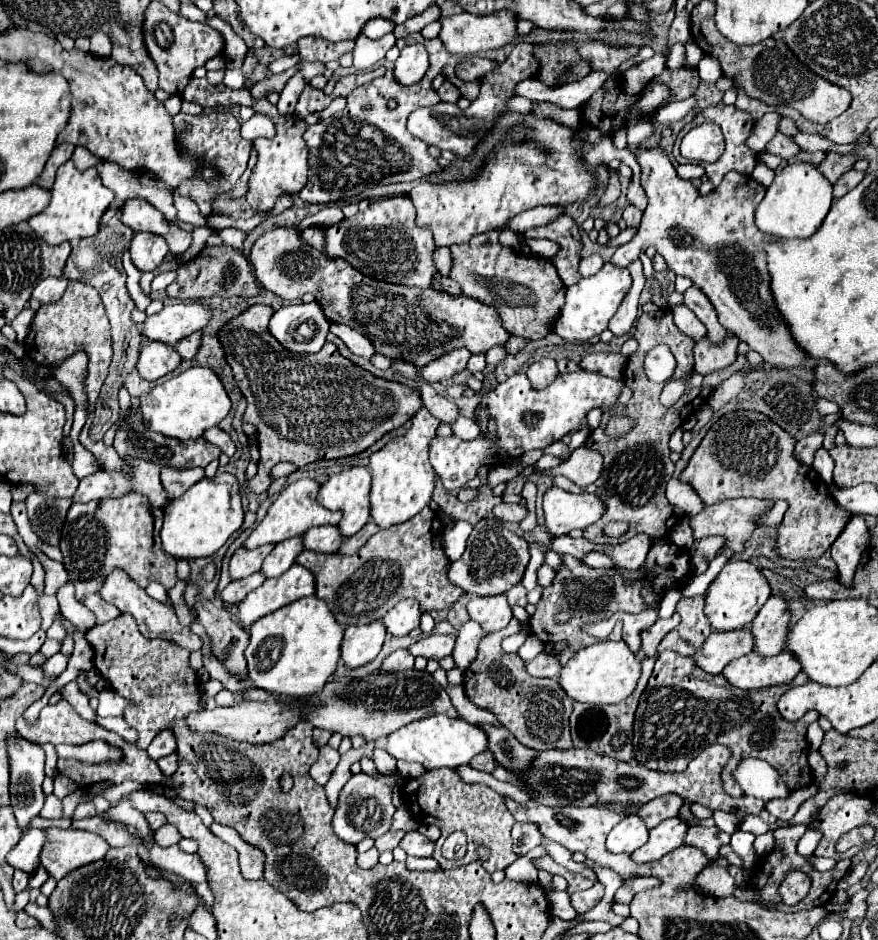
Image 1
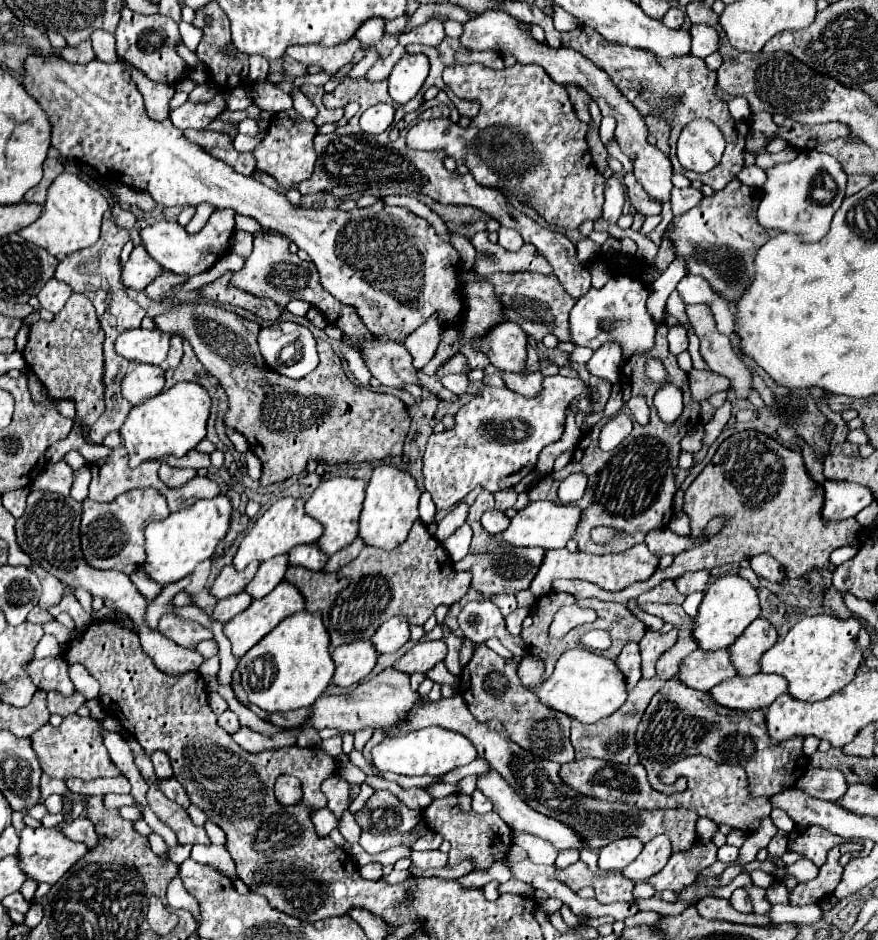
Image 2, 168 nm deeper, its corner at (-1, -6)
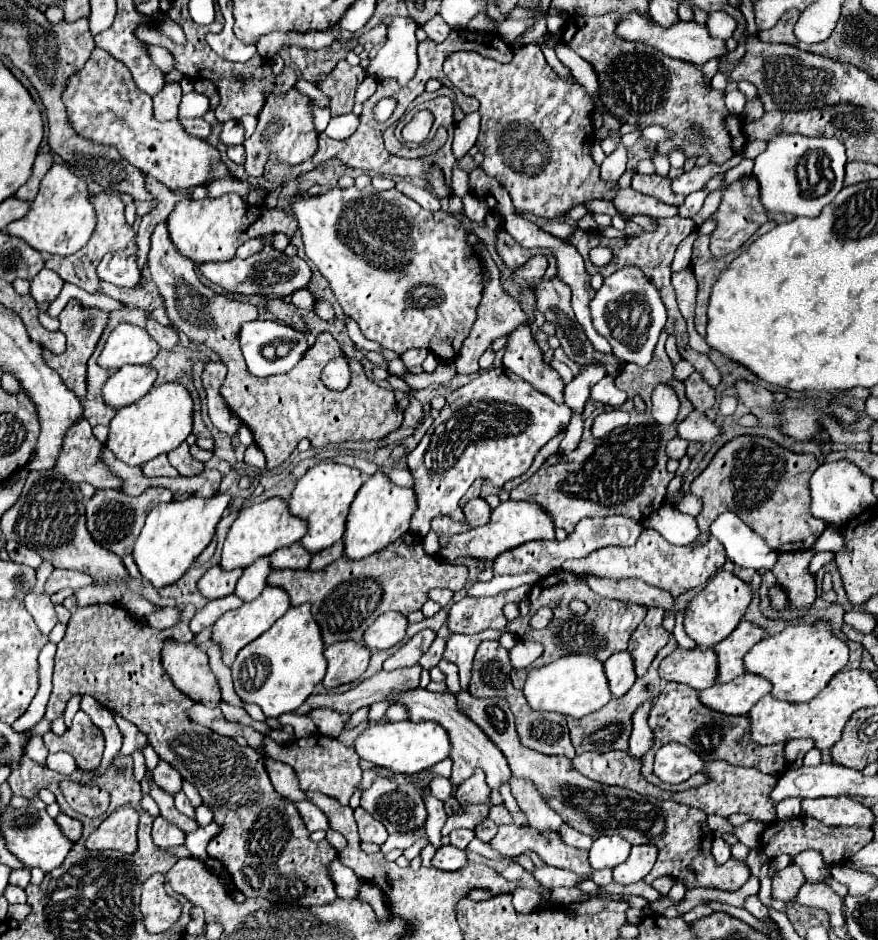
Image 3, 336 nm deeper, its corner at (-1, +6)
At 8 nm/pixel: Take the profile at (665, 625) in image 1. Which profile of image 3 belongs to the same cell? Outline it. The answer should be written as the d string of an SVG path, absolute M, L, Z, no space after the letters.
M649 609L647 617L641 621L641 625L633 631L629 639L627 651L633 657L635 675L643 677L657 655L657 651L669 641L669 633L663 629L663 609Z

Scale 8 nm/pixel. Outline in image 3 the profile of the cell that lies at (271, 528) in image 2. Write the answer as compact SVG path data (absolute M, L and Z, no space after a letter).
M273 497L263 503L255 503L251 507L243 507L231 525L227 539L223 543L223 553L221 553L221 569L231 571L231 569L245 569L249 567L255 559L259 557L269 557L273 551L289 547L299 541L307 533L307 523L289 515L287 513L287 501Z

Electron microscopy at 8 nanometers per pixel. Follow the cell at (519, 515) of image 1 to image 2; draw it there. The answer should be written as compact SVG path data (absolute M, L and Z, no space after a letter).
M485 511L481 517L481 525L489 531L489 533L501 533L503 529L507 529L507 515L503 511Z

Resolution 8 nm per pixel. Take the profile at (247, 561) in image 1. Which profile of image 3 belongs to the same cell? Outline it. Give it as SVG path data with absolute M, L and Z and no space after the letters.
M211 567L207 573L199 579L197 589L205 599L221 599L233 593L237 579L241 577L241 569L235 571L223 571L221 567Z

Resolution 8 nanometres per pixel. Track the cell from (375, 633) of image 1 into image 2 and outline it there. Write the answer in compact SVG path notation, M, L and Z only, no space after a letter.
M353 641L337 647L333 651L335 661L333 683L349 687L363 681L373 671L379 657L379 653L373 647L375 645L371 641Z

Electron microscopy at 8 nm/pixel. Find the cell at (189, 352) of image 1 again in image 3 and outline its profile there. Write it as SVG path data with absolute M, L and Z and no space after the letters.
M147 313L147 327L145 329L163 349L173 349L177 345L177 331L173 327L159 325L149 313Z

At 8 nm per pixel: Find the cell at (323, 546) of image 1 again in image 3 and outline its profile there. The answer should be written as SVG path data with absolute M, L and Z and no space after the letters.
M299 543L289 545L287 549L275 551L271 557L271 569L307 569L311 553L307 553Z

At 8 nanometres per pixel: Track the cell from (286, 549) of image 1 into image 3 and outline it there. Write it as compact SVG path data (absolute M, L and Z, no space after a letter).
M261 557L259 561L255 561L255 565L249 565L241 579L237 581L237 587L235 587L235 595L239 599L243 599L245 603L257 599L261 595L261 591L265 589L267 585L267 575L271 573L271 565L269 565L269 559L267 557Z

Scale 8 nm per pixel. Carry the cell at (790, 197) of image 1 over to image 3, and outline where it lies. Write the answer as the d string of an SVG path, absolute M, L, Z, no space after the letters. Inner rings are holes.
M779 133L773 139L767 141L767 149L755 159L753 175L757 177L761 185L761 201L765 209L769 211L781 211L781 213L791 213L791 215L805 215L805 217L817 217L825 205L829 205L835 195L843 187L843 177L845 177L845 147L837 139L823 139L823 137L807 137L801 133ZM807 151L819 151L823 153L831 165L837 165L837 177L833 181L833 187L827 189L823 195L817 197L807 197L803 189L799 187L797 179L797 163Z

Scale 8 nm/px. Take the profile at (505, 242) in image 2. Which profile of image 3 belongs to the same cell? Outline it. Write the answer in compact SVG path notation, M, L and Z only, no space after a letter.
M467 193L462 199L464 214L472 221L483 221L490 212L490 208L485 201L472 195L472 193Z

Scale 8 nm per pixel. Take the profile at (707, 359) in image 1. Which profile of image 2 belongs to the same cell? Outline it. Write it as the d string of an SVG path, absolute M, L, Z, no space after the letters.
M691 369L689 385L691 385L691 393L693 393L695 401L703 401L717 391L729 389L727 377L715 373L711 369Z

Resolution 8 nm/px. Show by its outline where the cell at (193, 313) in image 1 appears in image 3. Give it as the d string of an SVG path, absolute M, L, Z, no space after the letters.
M121 323L109 335L97 365L103 369L121 369L123 365L149 365L159 351L151 335L135 325Z

